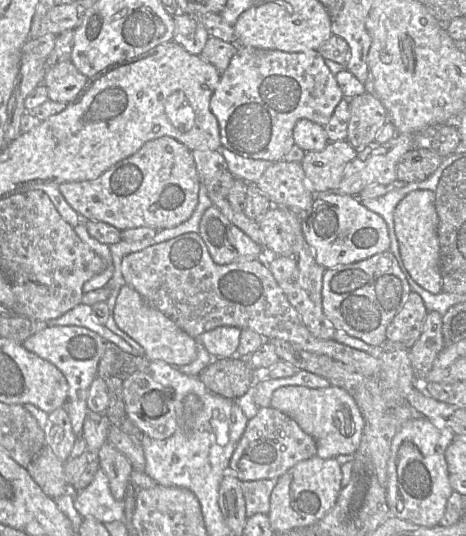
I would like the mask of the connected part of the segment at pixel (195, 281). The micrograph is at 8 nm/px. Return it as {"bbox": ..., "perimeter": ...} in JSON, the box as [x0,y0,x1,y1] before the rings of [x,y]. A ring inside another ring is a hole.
{"bbox":[121,232,381,379],"perimeter":[[[190,232],[190,233],[185,233],[185,234],[179,235],[175,238],[170,239],[170,240],[149,246],[143,250],[127,254],[122,259],[121,271],[122,271],[122,274],[123,274],[123,277],[125,279],[126,284],[128,284],[133,289],[135,289],[143,297],[143,299],[147,303],[149,303],[150,305],[152,305],[153,307],[158,309],[160,312],[162,312],[164,315],[166,315],[180,329],[182,329],[185,333],[187,333],[189,336],[191,336],[193,338],[197,338],[202,333],[204,333],[206,331],[210,331],[210,330],[215,329],[215,328],[220,327],[220,326],[233,326],[233,327],[238,327],[240,329],[247,328],[247,329],[251,329],[251,330],[257,332],[265,340],[280,339],[280,340],[290,342],[292,344],[297,345],[299,348],[301,348],[305,351],[328,356],[336,361],[343,363],[346,366],[352,367],[354,369],[354,371],[356,371],[357,373],[359,373],[365,377],[379,379],[379,375],[381,373],[380,360],[367,354],[366,352],[359,351],[359,350],[351,348],[349,346],[340,344],[340,343],[336,342],[334,339],[333,340],[317,339],[309,332],[309,330],[303,324],[298,312],[289,303],[286,295],[284,294],[282,289],[279,287],[279,285],[277,284],[277,282],[276,282],[275,278],[273,277],[271,271],[269,270],[268,264],[266,263],[265,260],[255,259],[255,260],[233,262],[233,263],[226,264],[226,265],[218,265],[212,260],[210,253],[208,251],[208,248],[207,248],[205,242],[203,241],[202,237],[198,233]]]}

